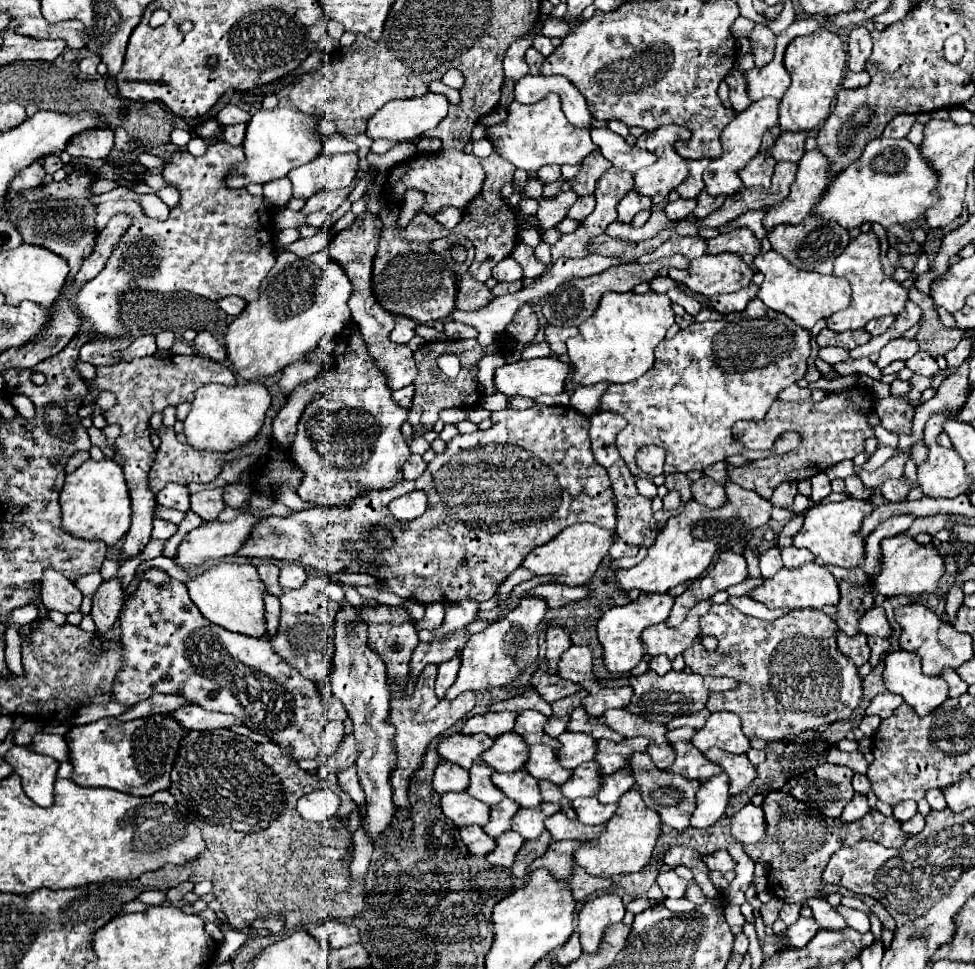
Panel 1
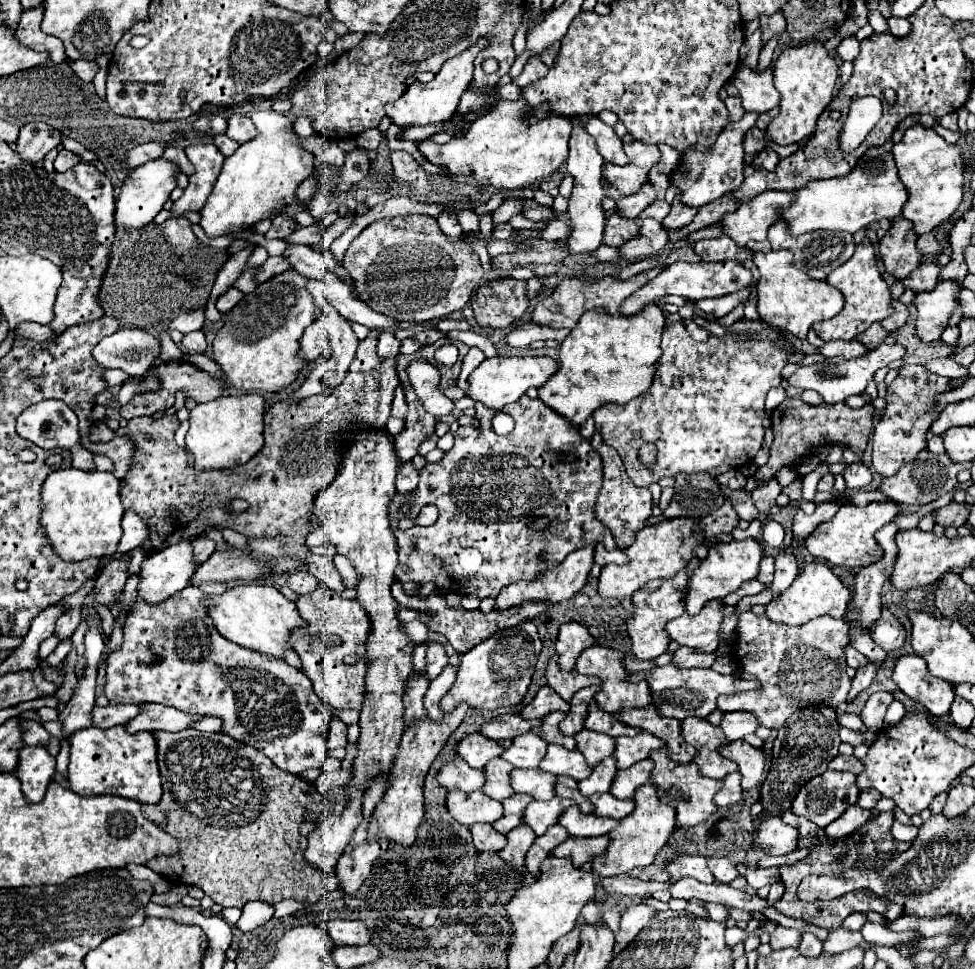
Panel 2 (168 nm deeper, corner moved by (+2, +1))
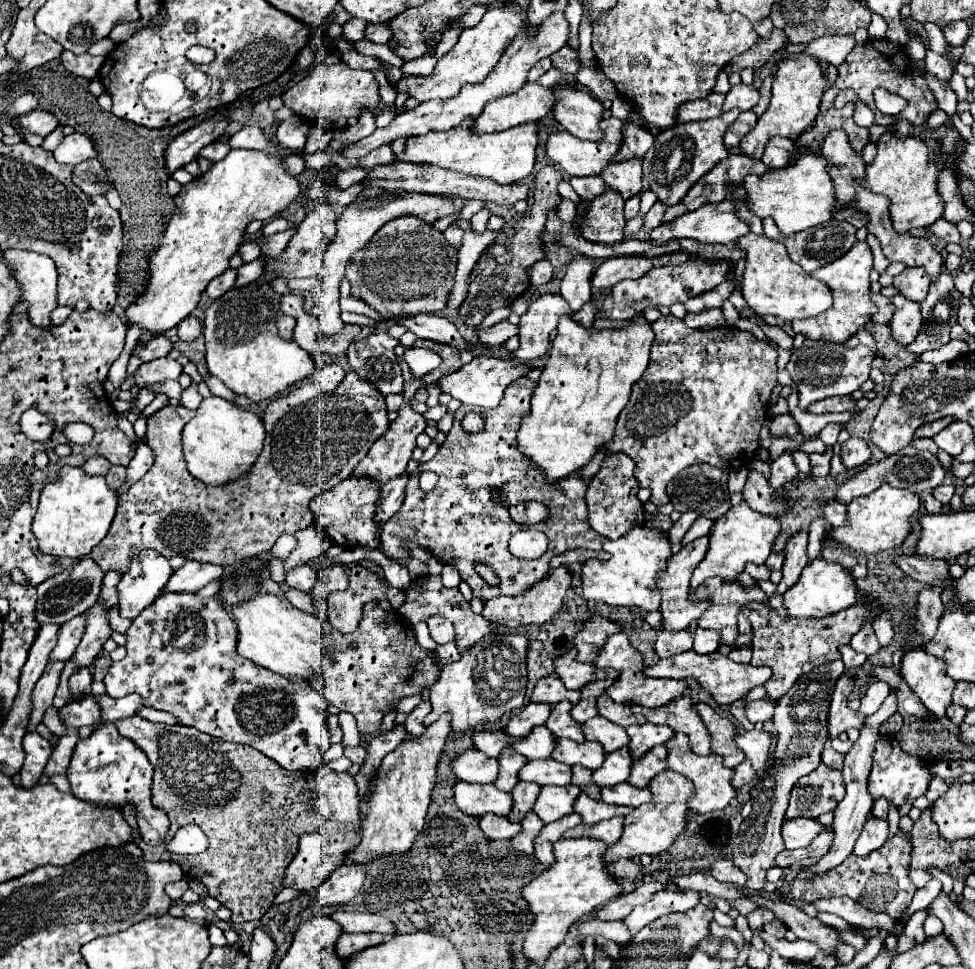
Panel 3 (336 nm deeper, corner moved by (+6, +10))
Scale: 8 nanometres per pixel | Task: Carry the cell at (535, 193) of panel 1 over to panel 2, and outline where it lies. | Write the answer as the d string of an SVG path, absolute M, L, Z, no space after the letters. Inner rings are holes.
M509 197L507 201L503 201L503 205L493 213L493 225L499 223L507 223L511 217L515 217L517 213L521 213L521 197Z

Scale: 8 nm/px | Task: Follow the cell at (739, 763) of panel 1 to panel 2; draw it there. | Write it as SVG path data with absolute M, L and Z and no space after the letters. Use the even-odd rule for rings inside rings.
M733 741L733 743L721 745L719 753L739 765L739 773L743 777L741 779L741 787L745 791L753 789L761 781L763 763L765 763L763 749L751 747L747 741Z

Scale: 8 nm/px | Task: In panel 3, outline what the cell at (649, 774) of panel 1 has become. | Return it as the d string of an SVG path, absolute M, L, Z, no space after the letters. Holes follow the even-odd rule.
M677 734L677 738L667 742L669 746L669 768L675 772L685 774L697 788L695 796L689 800L689 808L705 814L705 812L713 812L713 810L721 810L725 808L733 798L735 798L735 788L731 786L731 778L733 778L733 770L723 766L723 758L717 754L711 756L699 756L691 750L689 746L689 738L685 734Z

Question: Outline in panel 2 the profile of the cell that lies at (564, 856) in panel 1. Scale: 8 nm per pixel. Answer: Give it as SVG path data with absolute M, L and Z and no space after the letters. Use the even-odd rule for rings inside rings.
M603 835L603 837L591 837L591 839L575 839L575 837L569 837L561 845L557 845L551 855L553 857L571 859L575 867L583 867L595 855L605 853L607 843L609 843L609 837L607 835Z

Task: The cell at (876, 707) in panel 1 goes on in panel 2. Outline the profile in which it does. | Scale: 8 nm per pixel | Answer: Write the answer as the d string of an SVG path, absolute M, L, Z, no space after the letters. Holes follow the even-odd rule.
M893 699L893 703L891 703L891 705L889 705L889 709L887 709L885 723L887 723L887 725L895 725L903 715L905 715L905 705L903 705L901 701Z

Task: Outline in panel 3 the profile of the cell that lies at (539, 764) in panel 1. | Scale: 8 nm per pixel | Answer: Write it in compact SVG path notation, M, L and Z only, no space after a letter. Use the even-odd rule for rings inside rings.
M559 738L557 748L553 752L553 758L559 762L565 762L565 764L571 764L571 766L581 764L585 768L597 770L597 766L601 766L601 762L605 762L605 754L607 752L599 742L577 744L573 740Z

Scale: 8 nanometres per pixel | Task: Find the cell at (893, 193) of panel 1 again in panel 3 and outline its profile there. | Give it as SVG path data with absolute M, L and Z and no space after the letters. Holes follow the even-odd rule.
M803 154L781 170L769 170L763 176L747 176L739 186L745 190L745 206L761 220L767 216L773 218L781 234L795 234L825 224L831 218L831 208L841 208L835 202L833 184L829 172L825 170L825 160L811 154L807 158Z

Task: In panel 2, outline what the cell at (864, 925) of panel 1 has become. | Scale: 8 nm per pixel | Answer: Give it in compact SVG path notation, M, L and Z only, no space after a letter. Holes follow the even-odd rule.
M869 921L861 927L861 935L871 945L887 945L887 947L891 947L893 943L899 943L899 941L907 941L911 937L909 931L905 931L905 933L893 933L889 929L885 929L883 925L869 923Z

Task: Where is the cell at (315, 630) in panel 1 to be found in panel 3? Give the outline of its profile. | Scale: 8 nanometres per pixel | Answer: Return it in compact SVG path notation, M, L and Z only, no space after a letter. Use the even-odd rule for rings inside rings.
M329 566L319 572L319 580L313 594L317 606L317 618L323 624L329 640L329 658L323 660L325 688L323 696L329 704L343 712L351 712L357 718L361 734L373 734L381 728L383 716L397 708L399 700L429 690L441 672L437 654L423 650L417 644L411 622L405 622L397 612L385 612L379 602L369 602L363 608L363 620L353 634L341 634L329 624L327 618L327 596L337 590L347 590L349 574L343 566ZM355 644L355 648L351 646Z

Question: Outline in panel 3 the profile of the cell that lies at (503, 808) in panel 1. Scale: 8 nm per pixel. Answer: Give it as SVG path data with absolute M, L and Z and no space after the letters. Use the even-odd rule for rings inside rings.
M519 782L515 788L513 788L513 810L511 814L507 816L511 822L521 822L525 818L527 812L533 810L533 804L537 800L537 794L539 794L541 786L539 784L533 784L533 782Z

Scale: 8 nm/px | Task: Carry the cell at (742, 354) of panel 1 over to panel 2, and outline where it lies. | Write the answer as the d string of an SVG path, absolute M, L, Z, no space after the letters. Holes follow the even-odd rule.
M745 317L727 327L723 337L709 335L707 341L695 341L681 321L667 323L661 341L663 355L657 361L657 371L653 373L651 387L621 407L615 403L599 407L593 413L595 427L603 433L603 441L619 453L629 479L637 487L647 487L661 477L673 477L675 473L705 471L715 477L729 469L739 469L741 465L747 465L761 449L761 417L765 415L765 395L771 387L781 385L781 371L793 355L789 345L791 341L787 339L787 333L763 321L751 321ZM645 441L657 445L657 461L651 467L645 467L637 459L637 451Z

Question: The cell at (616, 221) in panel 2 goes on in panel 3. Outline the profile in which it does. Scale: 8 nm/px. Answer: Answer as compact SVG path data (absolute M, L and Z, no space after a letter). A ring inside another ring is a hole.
M611 188L593 200L581 200L577 208L577 214L581 214L581 222L577 222L581 236L601 244L621 242L625 226L623 204L625 200L621 194L615 194Z

